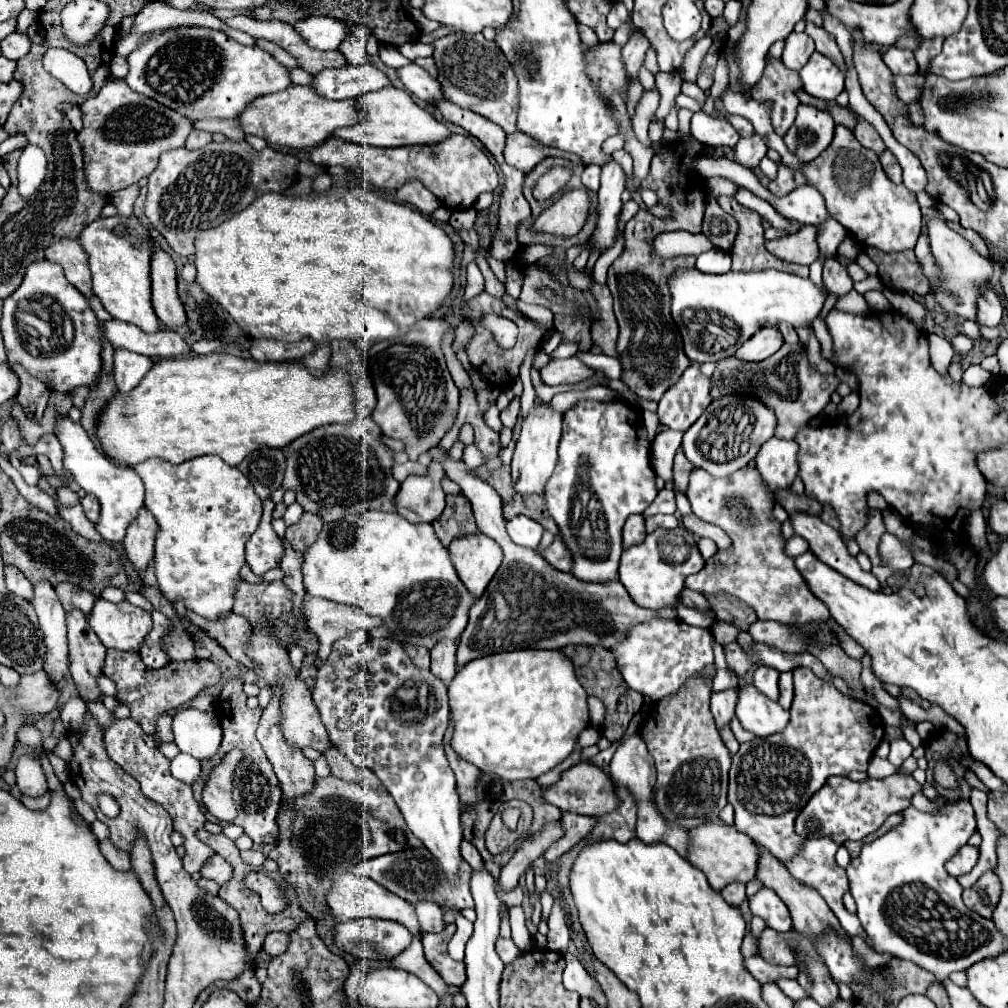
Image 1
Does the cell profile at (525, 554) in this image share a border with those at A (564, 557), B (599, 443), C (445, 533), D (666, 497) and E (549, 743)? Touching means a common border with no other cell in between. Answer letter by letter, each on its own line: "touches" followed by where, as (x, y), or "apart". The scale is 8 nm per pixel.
A: touches (550, 564)
B: touches (591, 582)
C: touches (472, 510)
D: apart
E: touches (510, 650)

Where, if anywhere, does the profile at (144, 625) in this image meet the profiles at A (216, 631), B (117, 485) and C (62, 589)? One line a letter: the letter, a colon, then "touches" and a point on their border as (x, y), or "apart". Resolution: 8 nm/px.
A: apart
B: apart
C: touches (91, 607)

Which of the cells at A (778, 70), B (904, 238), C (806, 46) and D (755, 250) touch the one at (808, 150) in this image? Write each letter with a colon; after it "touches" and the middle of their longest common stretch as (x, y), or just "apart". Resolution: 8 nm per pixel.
A: touches (793, 121)
B: touches (825, 149)
C: apart
D: apart

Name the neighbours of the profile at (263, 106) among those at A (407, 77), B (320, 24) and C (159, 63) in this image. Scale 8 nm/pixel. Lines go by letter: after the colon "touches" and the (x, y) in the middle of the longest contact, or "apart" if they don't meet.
A: apart
B: apart
C: touches (262, 94)

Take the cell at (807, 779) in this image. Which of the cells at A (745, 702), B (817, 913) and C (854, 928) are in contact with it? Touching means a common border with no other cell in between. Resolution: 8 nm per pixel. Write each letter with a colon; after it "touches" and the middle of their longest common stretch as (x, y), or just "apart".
A: touches (779, 731)
B: touches (770, 853)
C: touches (798, 854)

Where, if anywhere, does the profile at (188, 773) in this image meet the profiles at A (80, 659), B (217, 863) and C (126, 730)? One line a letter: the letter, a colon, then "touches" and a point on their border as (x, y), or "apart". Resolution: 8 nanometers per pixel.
A: apart
B: apart
C: touches (177, 778)

